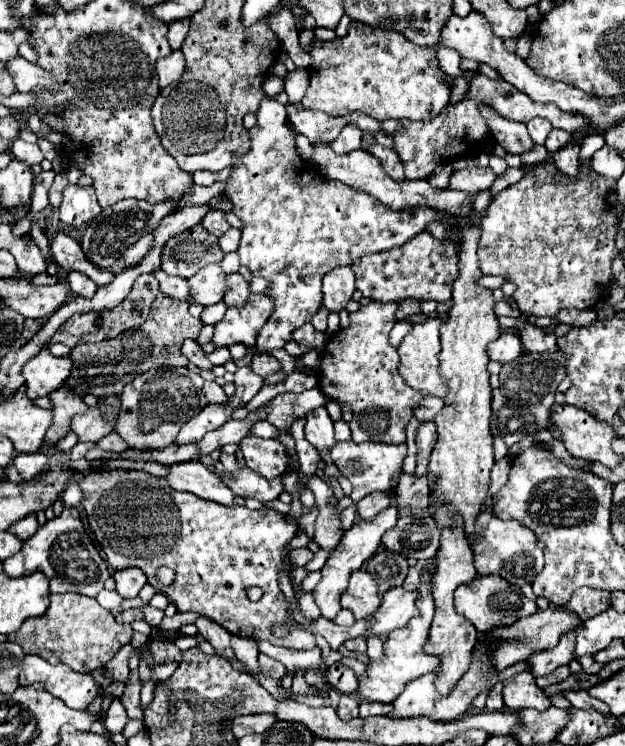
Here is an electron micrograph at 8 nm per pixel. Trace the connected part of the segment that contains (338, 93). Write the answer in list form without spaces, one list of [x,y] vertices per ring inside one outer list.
[[[351,21],[349,33],[345,37],[337,37],[319,47],[313,47],[309,53],[313,59],[309,67],[311,83],[305,97],[301,99],[303,107],[307,109],[319,109],[331,117],[343,117],[347,113],[361,111],[379,121],[385,121],[385,119],[431,121],[449,105],[451,89],[437,77],[435,49],[411,45],[411,41],[403,39],[403,35],[399,35],[397,31],[373,29],[373,27],[367,27],[365,23]]]

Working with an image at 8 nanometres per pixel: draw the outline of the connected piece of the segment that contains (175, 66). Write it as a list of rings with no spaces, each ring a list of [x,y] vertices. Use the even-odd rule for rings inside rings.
[[[173,51],[169,57],[163,57],[157,61],[157,77],[159,77],[159,87],[165,89],[173,81],[177,81],[183,71],[185,71],[185,59],[181,51]]]

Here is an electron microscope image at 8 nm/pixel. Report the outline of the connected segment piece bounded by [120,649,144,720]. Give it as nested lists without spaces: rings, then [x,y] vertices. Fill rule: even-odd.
[[[135,649],[129,661],[131,675],[126,683],[122,697],[120,698],[130,719],[144,719],[143,709],[140,705],[141,683],[139,679],[139,651]]]

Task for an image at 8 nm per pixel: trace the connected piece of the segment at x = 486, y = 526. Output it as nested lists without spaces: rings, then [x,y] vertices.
[[[481,511],[475,519],[475,569],[479,575],[497,573],[509,583],[523,587],[533,583],[533,579],[543,569],[543,543],[531,533],[529,527],[523,527],[515,521],[503,521],[489,511]]]

